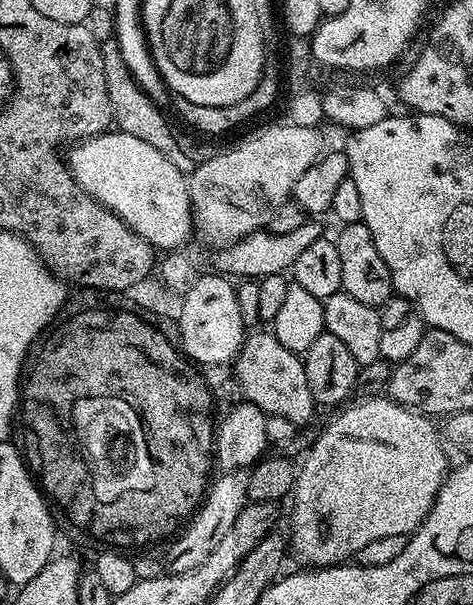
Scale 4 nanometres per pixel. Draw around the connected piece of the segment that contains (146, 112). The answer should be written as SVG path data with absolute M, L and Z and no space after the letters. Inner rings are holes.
M109 39L103 42L101 47L105 62L105 86L109 90L111 115L118 131L133 134L133 138L141 138L141 142L149 142L149 146L161 150L161 154L165 154L165 158L169 158L169 162L173 162L173 166L177 166L177 170L181 170L184 174L190 173L193 163L191 164L190 158L183 153L178 138L171 133L171 128L167 125L166 118L163 117L164 109L139 87L135 77L127 69L127 63L119 49L118 39Z

